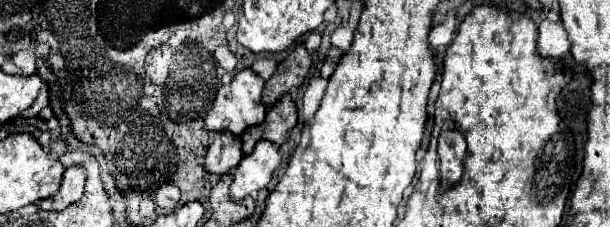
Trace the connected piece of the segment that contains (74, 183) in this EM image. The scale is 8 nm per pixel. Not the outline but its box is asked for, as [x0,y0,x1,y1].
[37,166,85,210]

